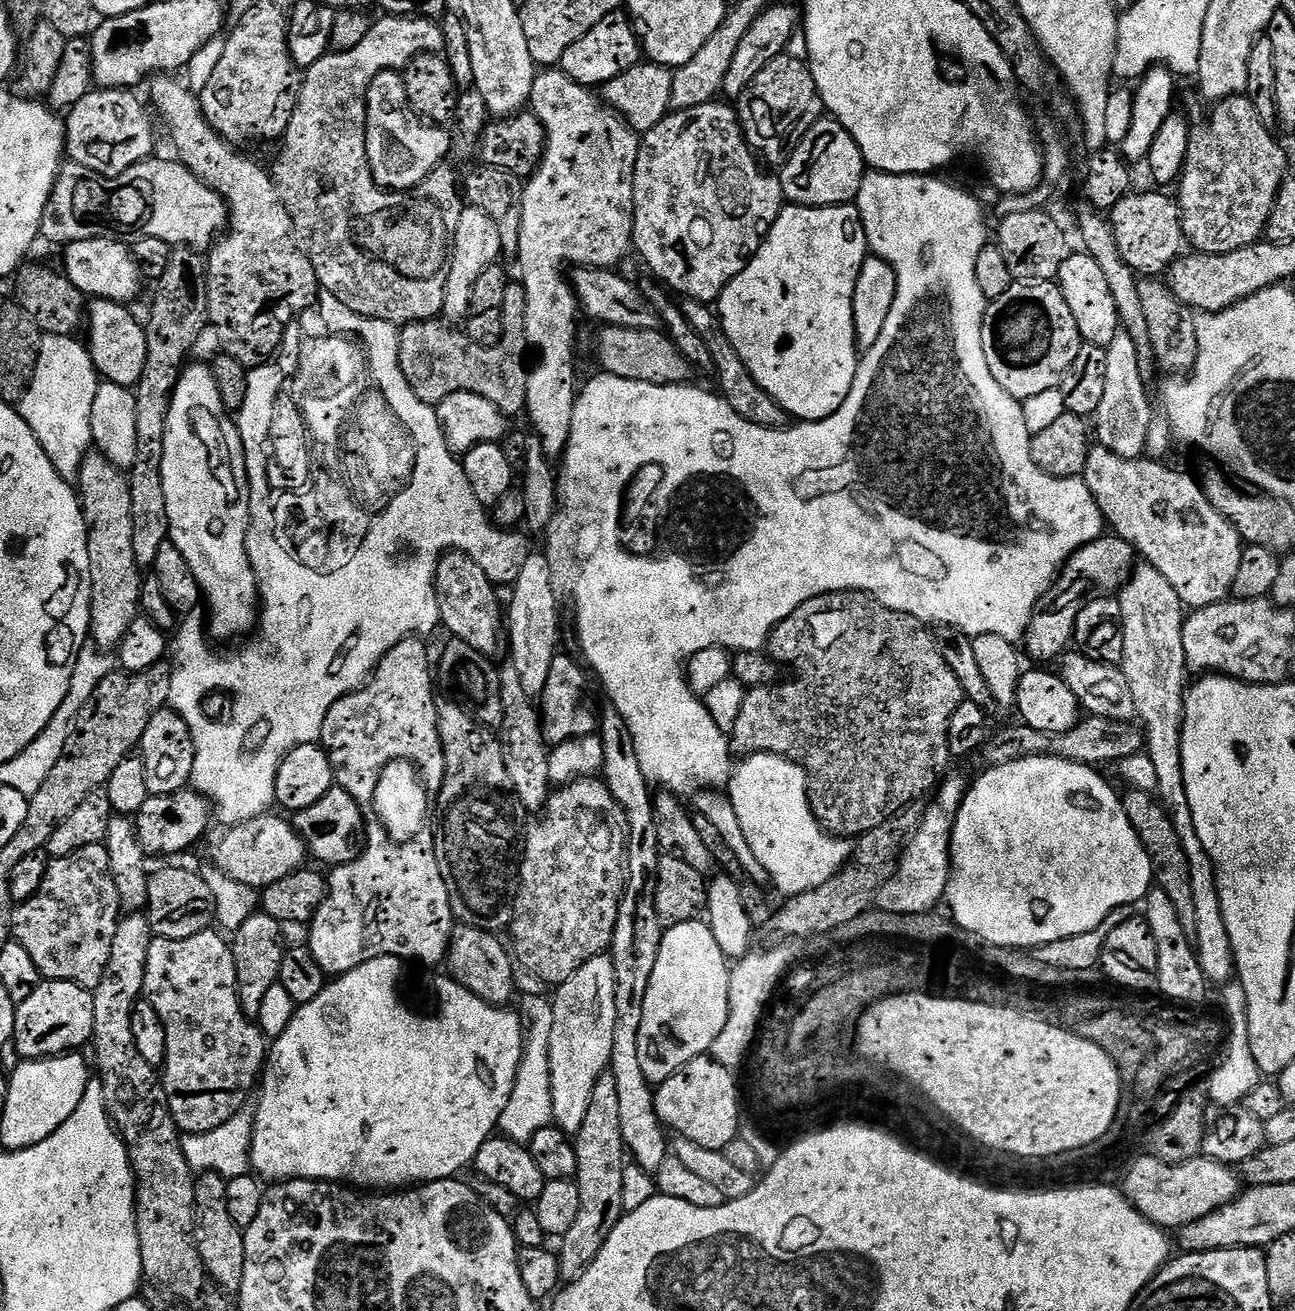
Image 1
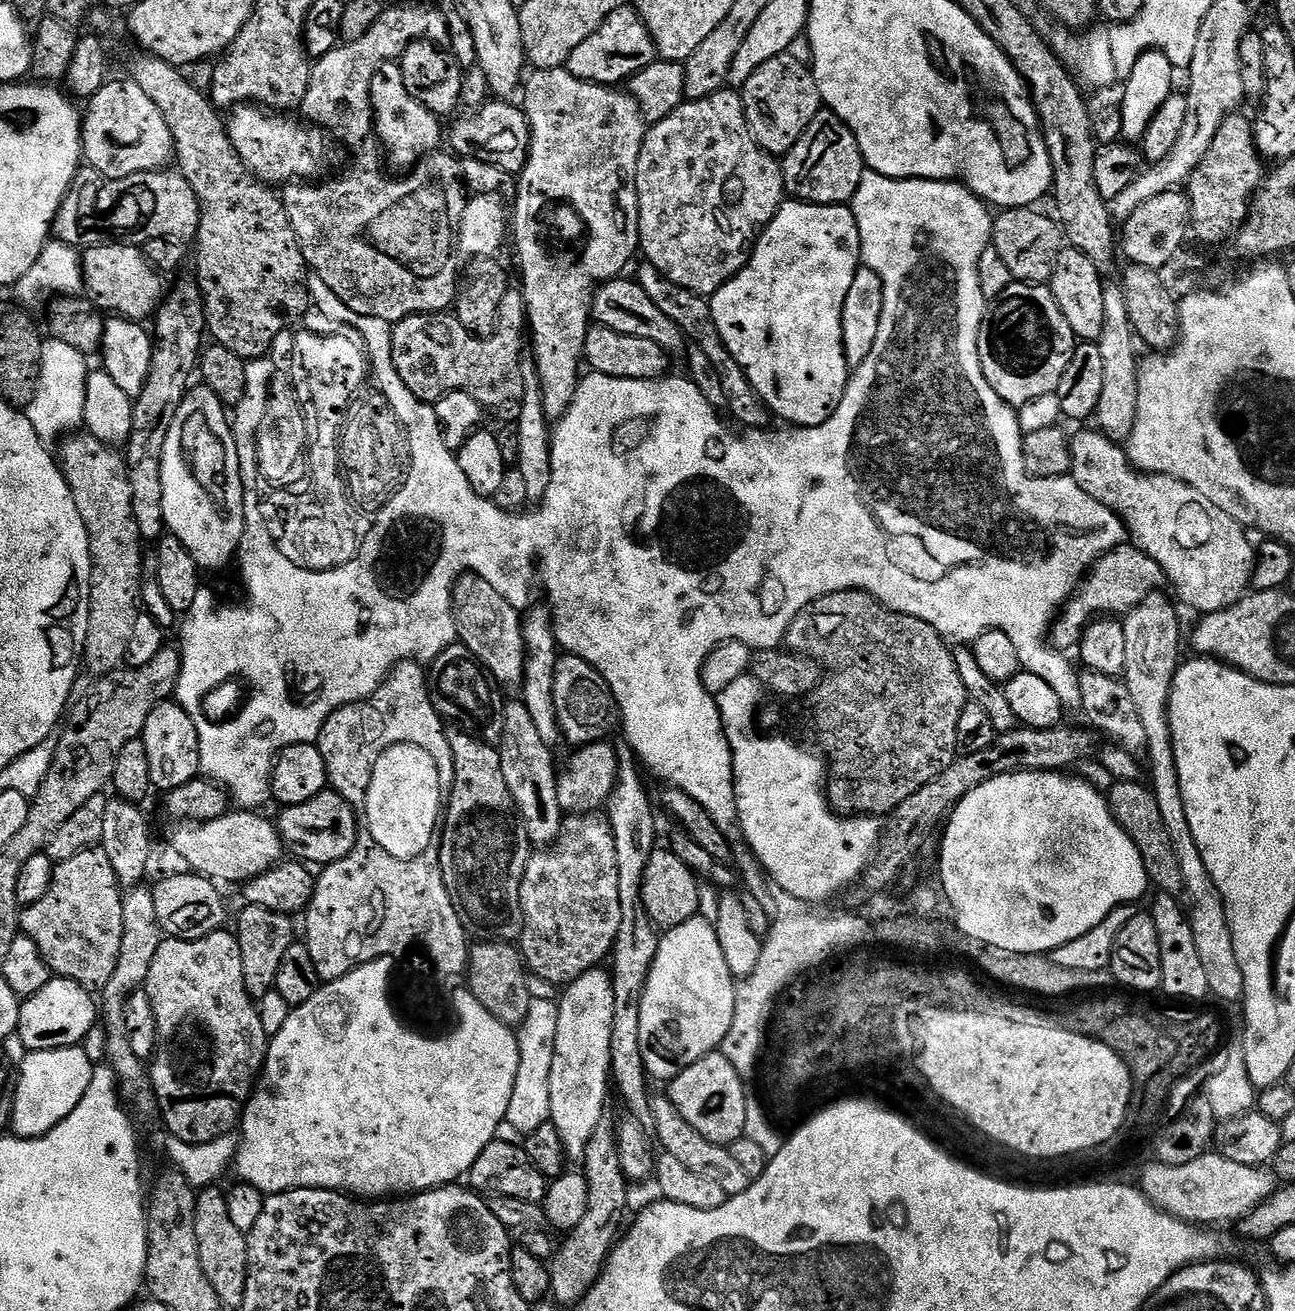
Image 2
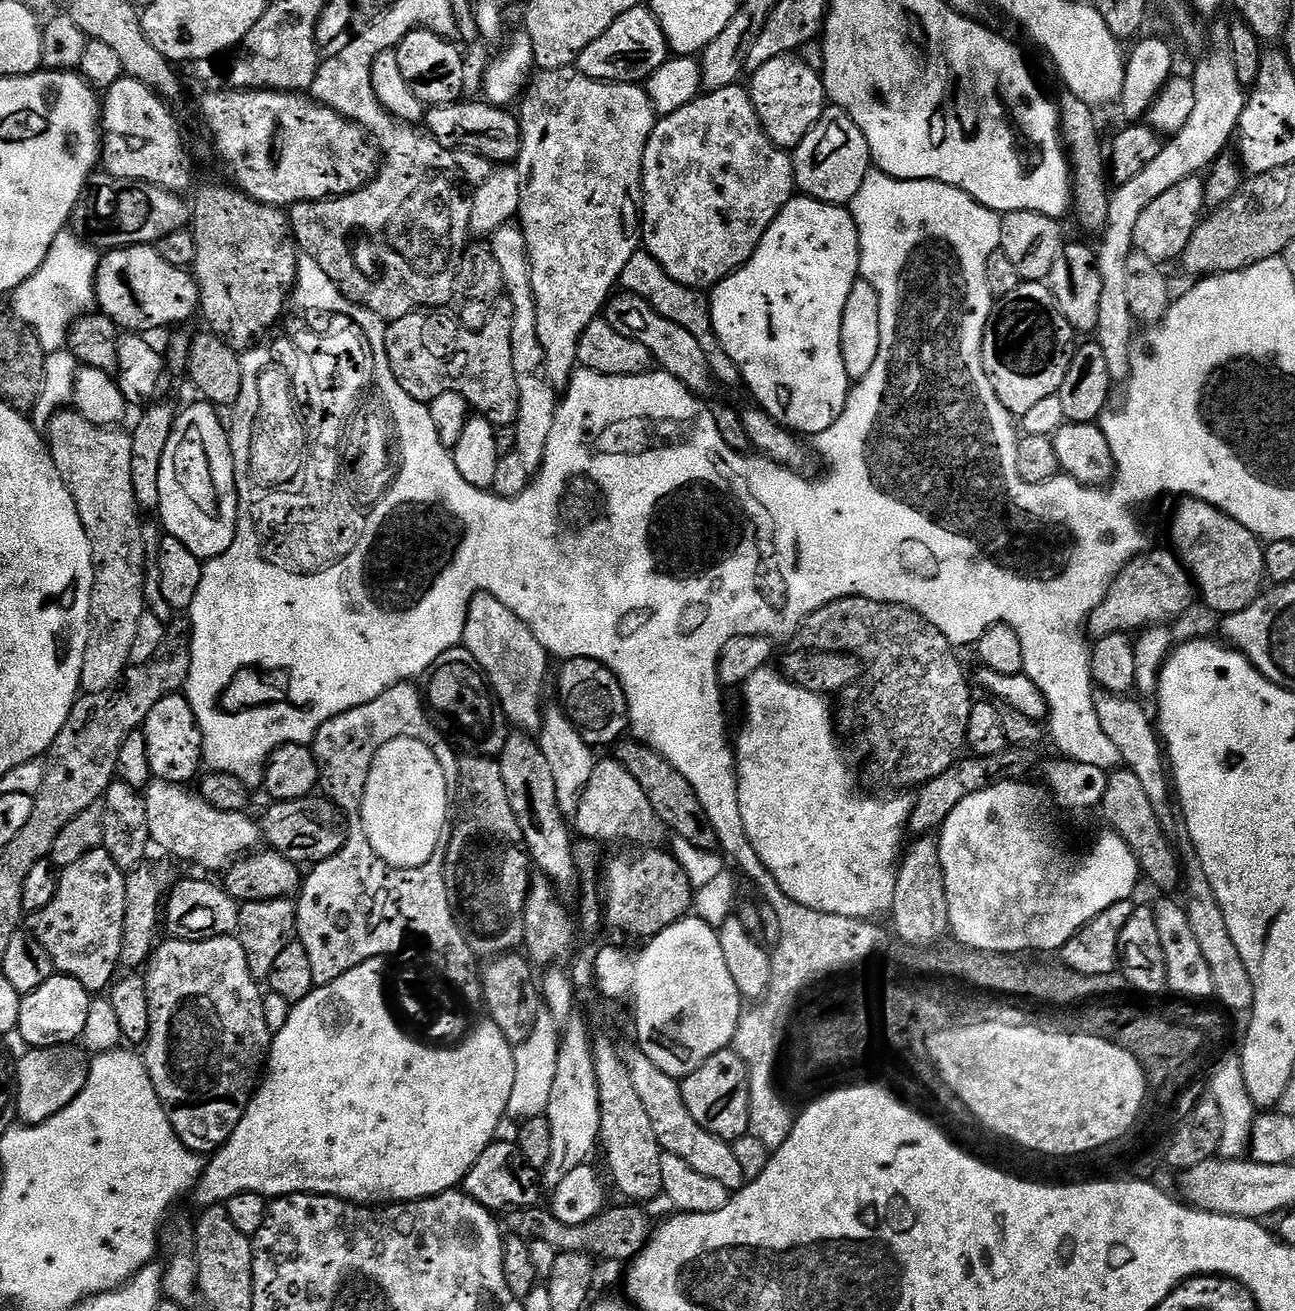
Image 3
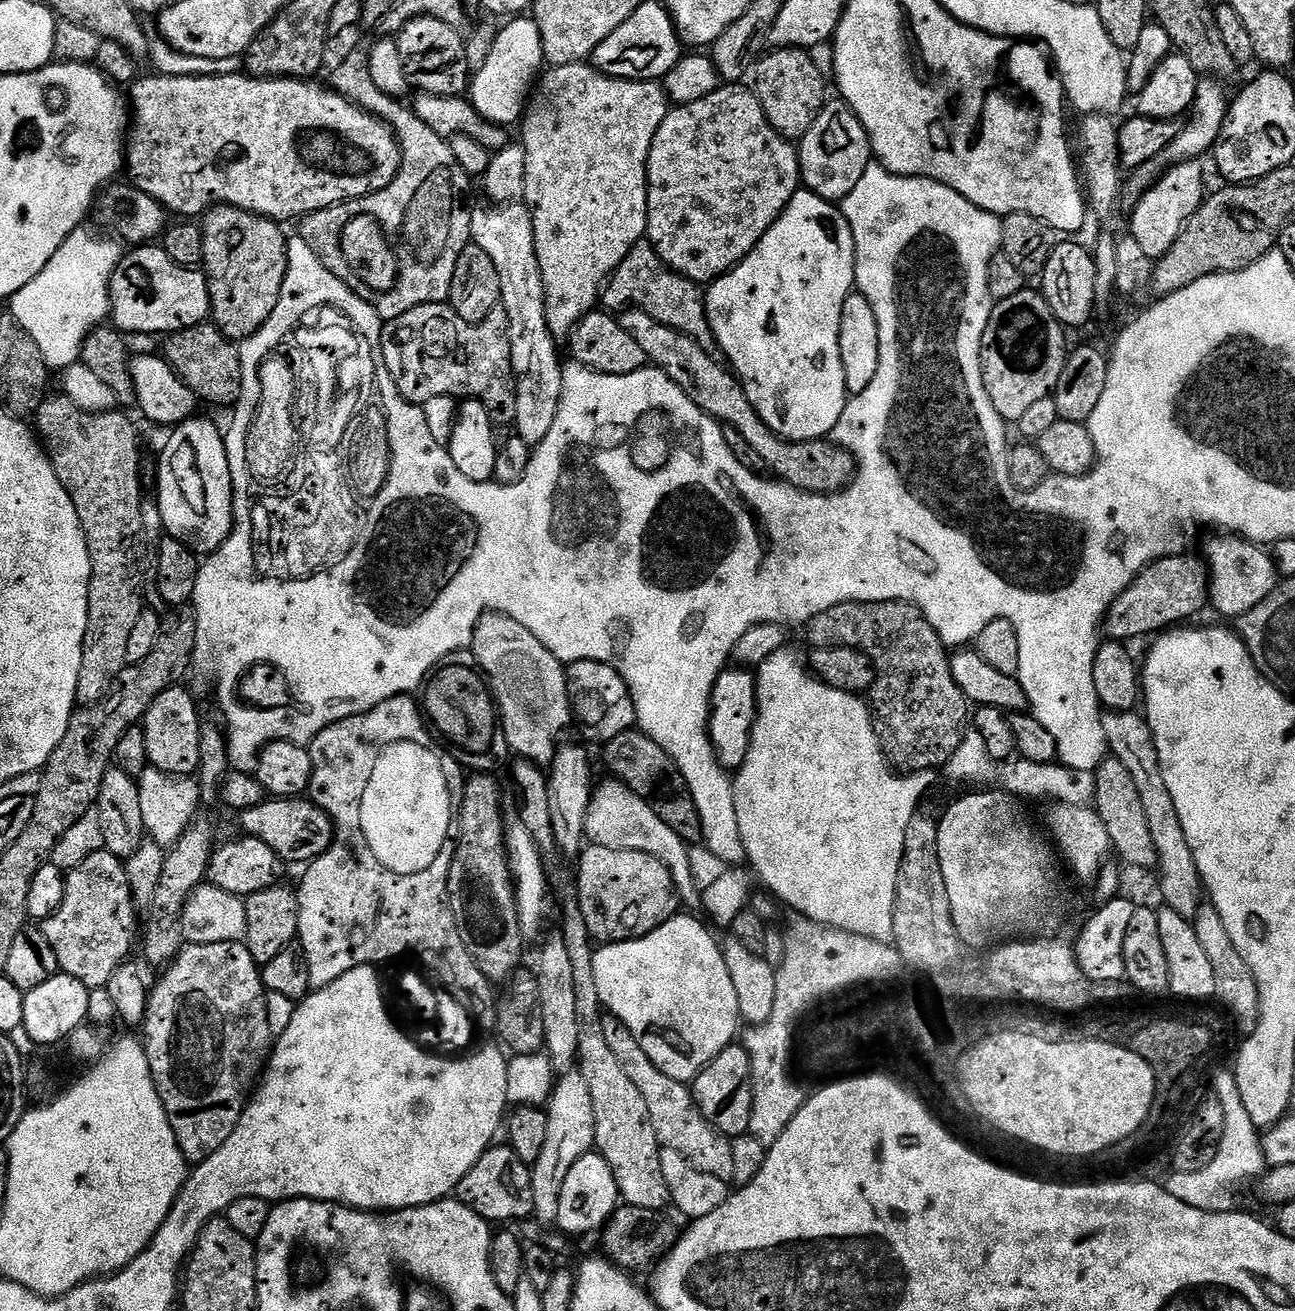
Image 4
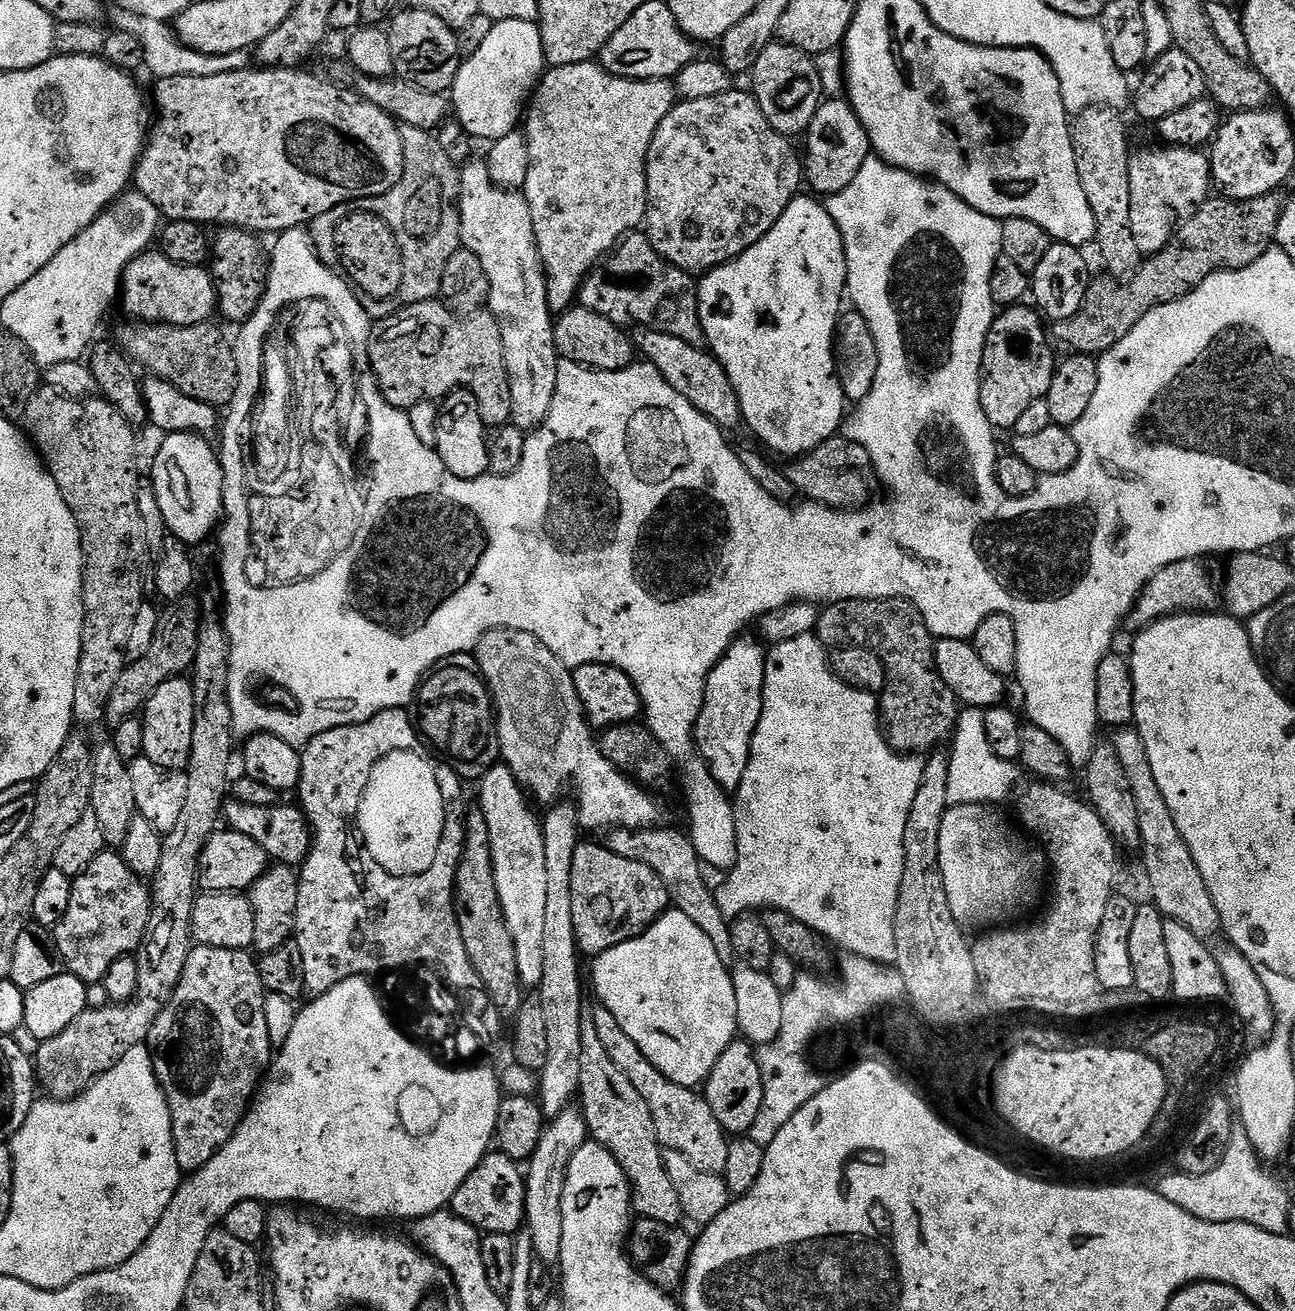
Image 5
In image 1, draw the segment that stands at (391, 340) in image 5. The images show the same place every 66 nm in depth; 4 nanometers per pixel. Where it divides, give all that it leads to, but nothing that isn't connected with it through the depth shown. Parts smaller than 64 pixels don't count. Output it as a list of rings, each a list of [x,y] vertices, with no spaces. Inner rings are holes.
[[[509,283],[504,290],[504,336],[494,348],[469,346],[467,343],[456,348],[454,341],[440,340],[445,325],[436,318],[417,320],[415,324],[405,324],[399,329],[402,372],[422,402],[436,406],[450,394],[469,392],[494,402],[494,406],[509,418],[525,411],[530,367],[526,342],[526,290],[523,283],[515,283]]]

